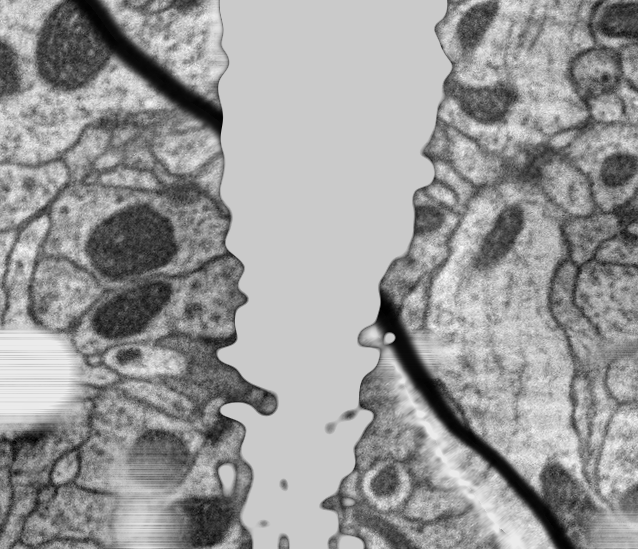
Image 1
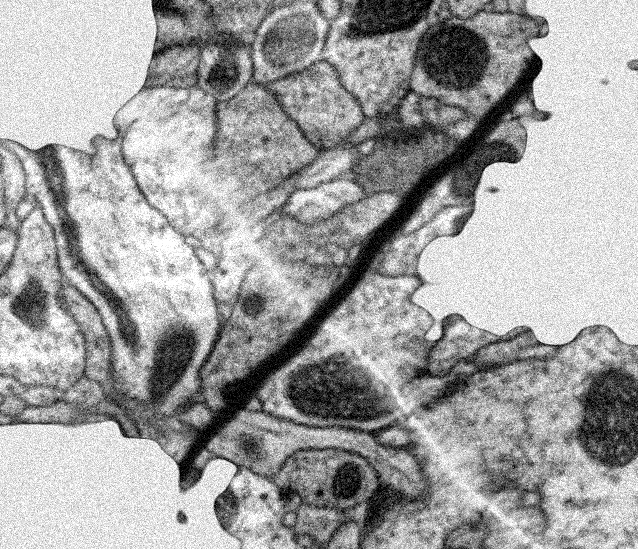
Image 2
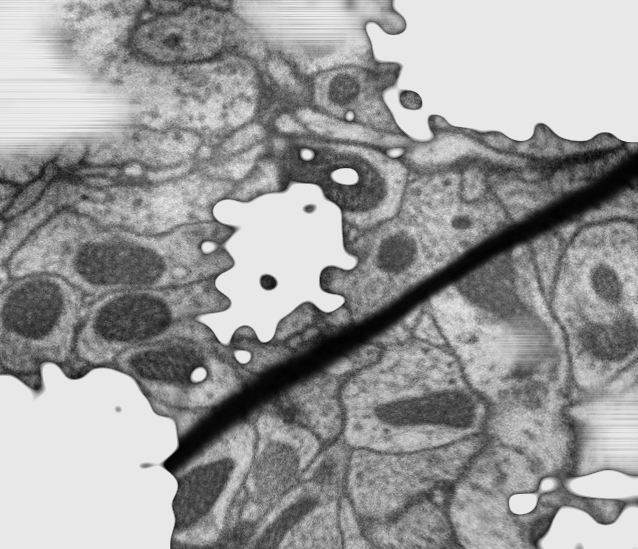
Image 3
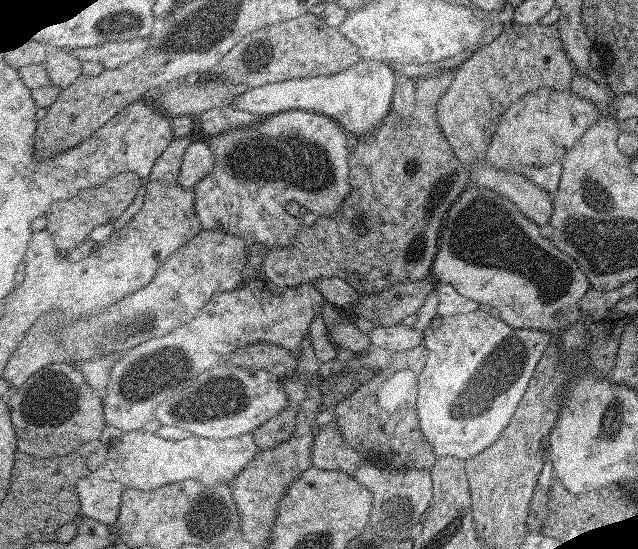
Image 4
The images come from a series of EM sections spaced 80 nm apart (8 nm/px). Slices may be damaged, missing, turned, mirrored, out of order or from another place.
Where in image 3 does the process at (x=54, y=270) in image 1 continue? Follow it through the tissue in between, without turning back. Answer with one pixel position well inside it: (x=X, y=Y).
(x=33, y=323)

